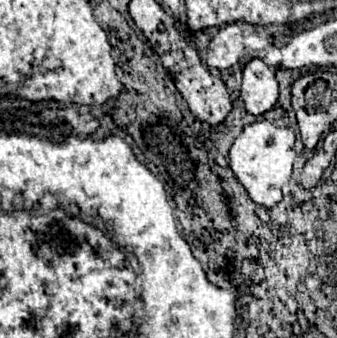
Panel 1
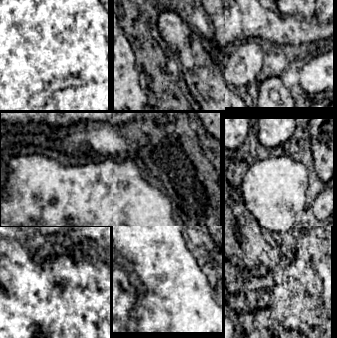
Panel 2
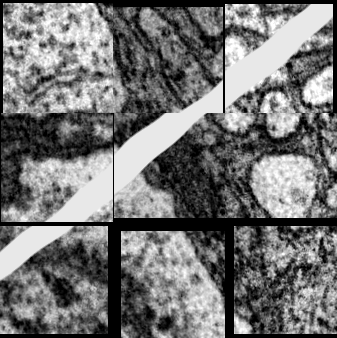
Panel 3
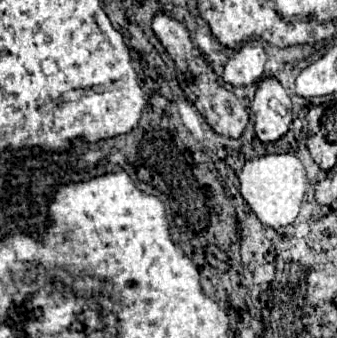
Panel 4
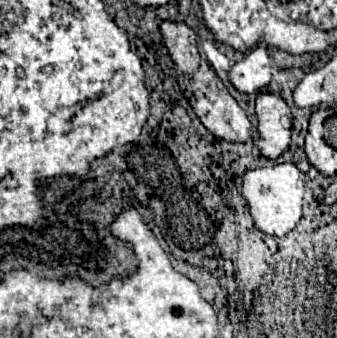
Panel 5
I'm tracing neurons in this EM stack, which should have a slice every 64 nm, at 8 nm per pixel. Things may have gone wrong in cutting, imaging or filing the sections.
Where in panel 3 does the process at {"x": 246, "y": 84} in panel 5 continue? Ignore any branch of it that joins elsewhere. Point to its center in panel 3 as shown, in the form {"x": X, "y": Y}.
{"x": 230, "y": 57}

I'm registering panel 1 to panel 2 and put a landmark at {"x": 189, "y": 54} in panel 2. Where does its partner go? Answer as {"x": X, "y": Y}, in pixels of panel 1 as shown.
{"x": 165, "y": 39}

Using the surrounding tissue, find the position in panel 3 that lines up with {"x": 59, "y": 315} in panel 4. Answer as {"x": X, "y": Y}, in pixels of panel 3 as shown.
{"x": 62, "y": 319}

